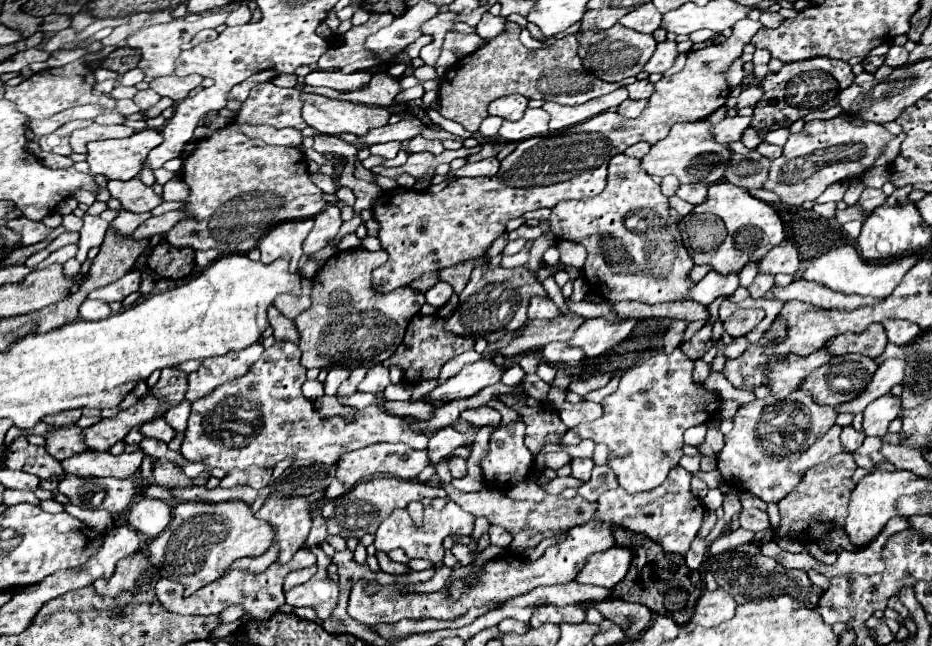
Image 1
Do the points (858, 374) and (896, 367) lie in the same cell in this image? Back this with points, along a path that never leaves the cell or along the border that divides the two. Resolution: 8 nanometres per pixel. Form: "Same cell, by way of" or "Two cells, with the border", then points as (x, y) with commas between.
Two cells, with the border (835, 407), (840, 404), (850, 403), (850, 400), (854, 400), (856, 396), (859, 396), (864, 391), (864, 388), (868, 386), (868, 382), (879, 367)

